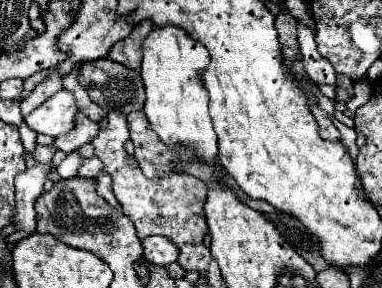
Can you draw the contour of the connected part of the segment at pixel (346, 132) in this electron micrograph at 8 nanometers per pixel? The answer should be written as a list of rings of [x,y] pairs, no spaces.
[[[334,120],[334,124],[336,124],[336,128],[340,130],[340,142],[346,146],[346,150],[348,150],[348,154],[350,154],[350,158],[352,158],[354,166],[356,166],[356,156],[358,156],[358,146],[356,146],[356,130],[352,130],[352,128],[344,126],[344,124],[342,124],[342,122],[338,122],[338,120]]]

